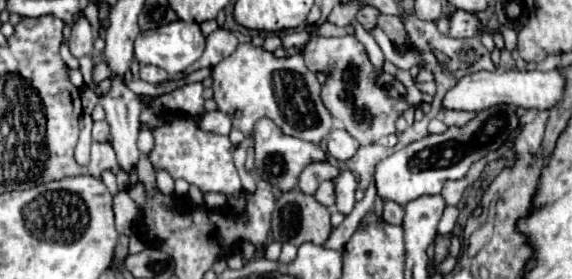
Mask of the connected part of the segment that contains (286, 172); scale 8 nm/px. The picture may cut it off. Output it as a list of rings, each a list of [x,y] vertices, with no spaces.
[[[261,118],[255,124],[253,136],[255,136],[255,174],[279,192],[291,192],[297,188],[297,180],[305,164],[327,160],[327,152],[319,144],[309,144],[295,136],[285,136],[269,118]]]

